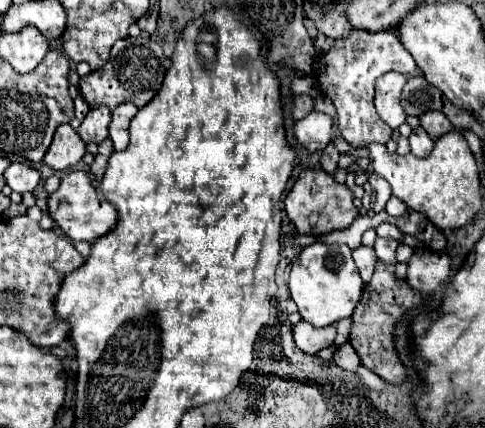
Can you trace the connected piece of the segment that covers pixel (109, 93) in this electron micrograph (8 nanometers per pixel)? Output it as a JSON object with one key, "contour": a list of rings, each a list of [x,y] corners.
{"contour":[[[125,37],[113,45],[111,57],[101,69],[81,77],[79,89],[89,107],[99,107],[101,103],[105,103],[109,109],[115,109],[123,101],[131,101],[137,107],[145,107],[159,91],[167,65],[169,61],[163,55],[161,45],[147,37]]]}

